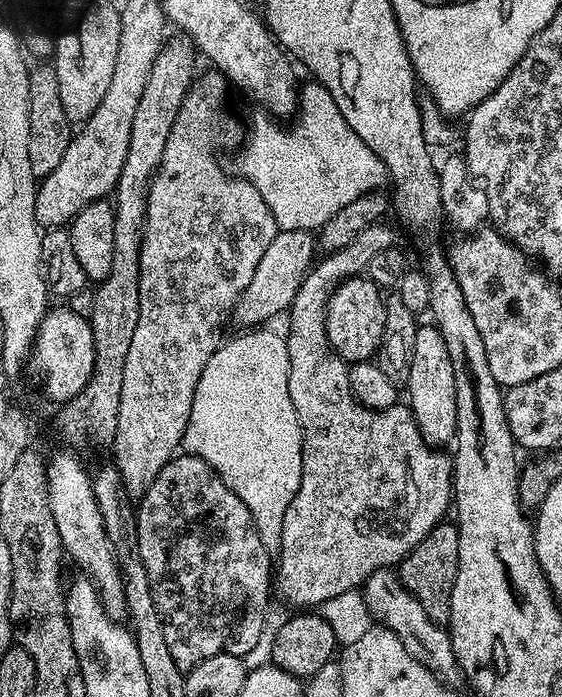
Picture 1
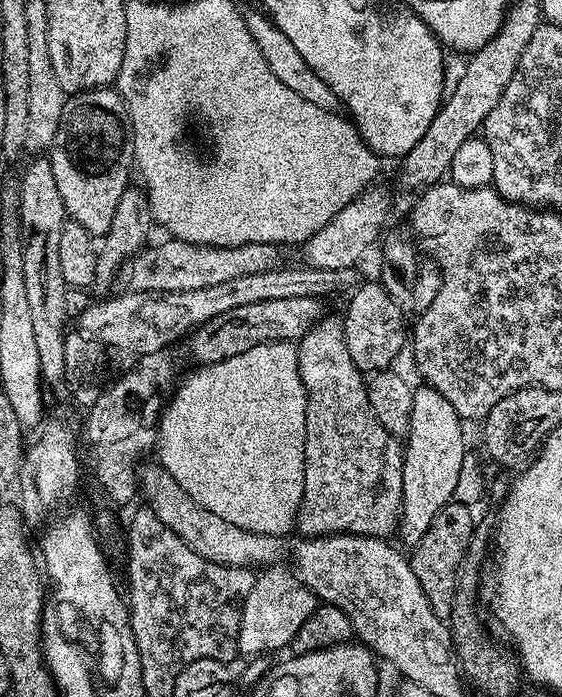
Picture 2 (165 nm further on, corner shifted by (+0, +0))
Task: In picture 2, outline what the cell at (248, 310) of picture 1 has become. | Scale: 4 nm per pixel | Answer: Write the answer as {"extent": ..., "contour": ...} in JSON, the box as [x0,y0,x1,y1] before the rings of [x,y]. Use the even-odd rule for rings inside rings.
{"extent":[302,186,392,270],"contour":[[[369,186],[355,196],[346,207],[335,215],[318,233],[304,241],[302,251],[309,265],[326,270],[342,270],[361,263],[360,258],[369,250],[372,243],[381,239],[388,220],[388,211],[392,208],[392,196],[384,188]]]}

